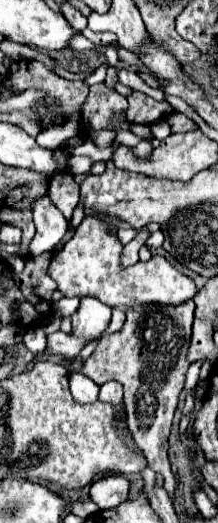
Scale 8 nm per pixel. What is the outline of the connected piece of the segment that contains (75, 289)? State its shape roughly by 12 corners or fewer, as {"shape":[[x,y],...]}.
{"shape":[[88,214],[48,274],[64,296],[112,308],[194,298],[164,256],[120,268],[108,224]]}

